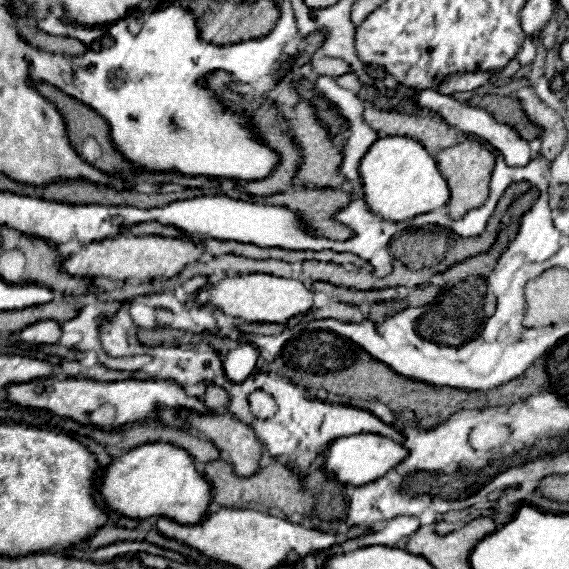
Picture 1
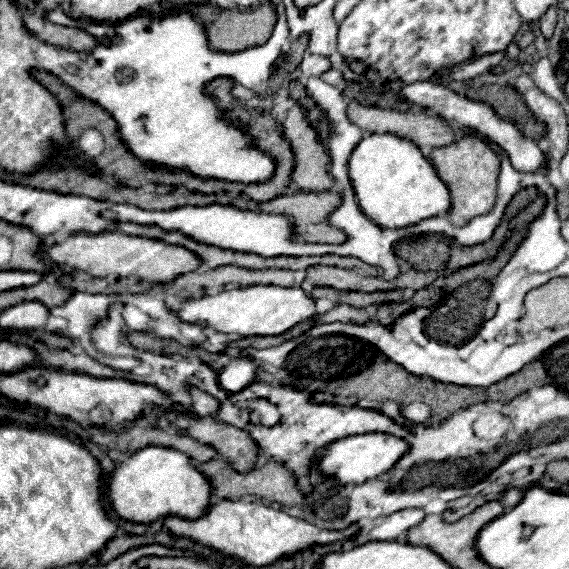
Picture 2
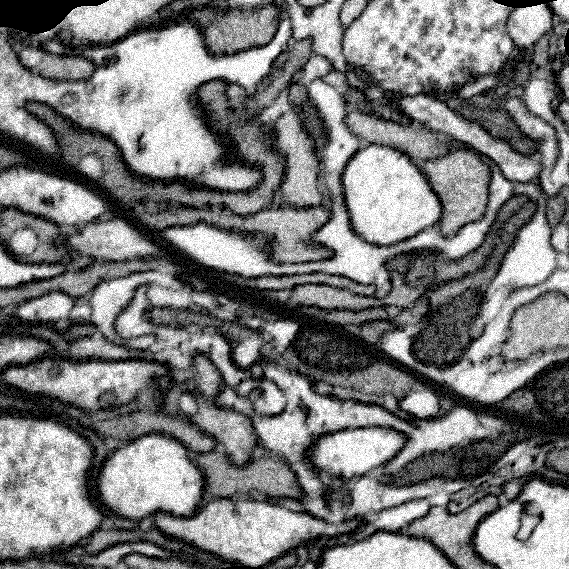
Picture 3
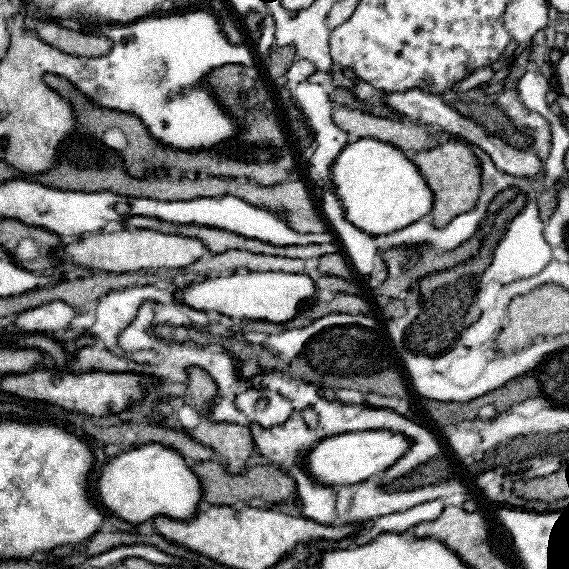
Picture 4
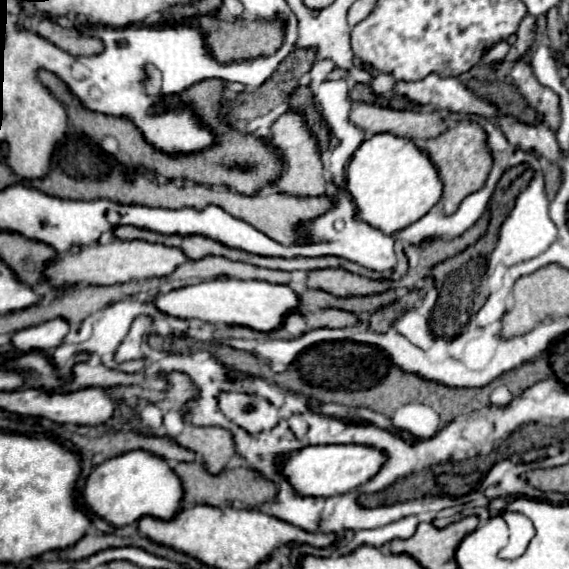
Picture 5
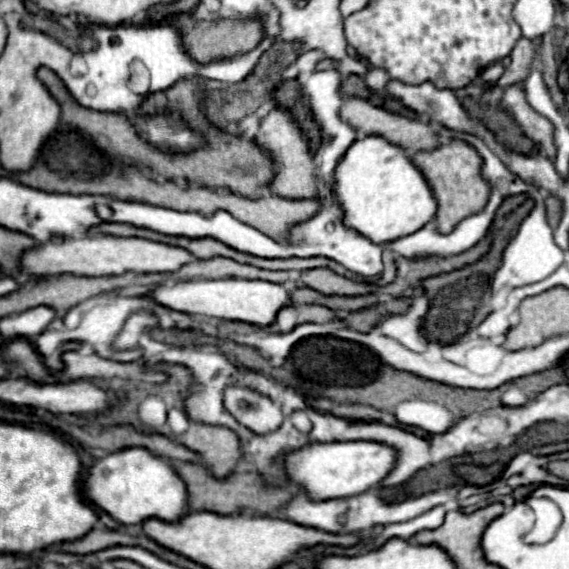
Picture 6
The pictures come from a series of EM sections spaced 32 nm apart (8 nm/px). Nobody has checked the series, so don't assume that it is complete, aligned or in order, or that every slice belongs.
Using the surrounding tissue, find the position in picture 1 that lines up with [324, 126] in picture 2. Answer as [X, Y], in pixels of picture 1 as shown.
[334, 126]

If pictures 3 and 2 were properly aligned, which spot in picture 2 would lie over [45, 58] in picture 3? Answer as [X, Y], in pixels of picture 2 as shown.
[49, 26]

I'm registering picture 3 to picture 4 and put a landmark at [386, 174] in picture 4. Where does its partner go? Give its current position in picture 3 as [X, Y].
[390, 184]

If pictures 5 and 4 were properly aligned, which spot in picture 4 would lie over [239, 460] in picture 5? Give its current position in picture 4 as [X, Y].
[254, 457]

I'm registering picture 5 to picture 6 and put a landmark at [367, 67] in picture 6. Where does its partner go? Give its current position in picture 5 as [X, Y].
[371, 74]

